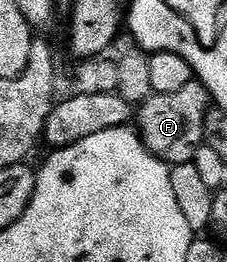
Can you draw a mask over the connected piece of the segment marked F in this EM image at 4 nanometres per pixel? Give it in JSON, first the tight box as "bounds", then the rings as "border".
{"bounds":[135,82,211,168],"border":[[[188,82],[185,87],[179,88],[179,92],[167,92],[166,94],[153,94],[145,102],[140,103],[135,110],[135,129],[141,135],[141,143],[149,149],[160,162],[166,162],[171,168],[182,166],[193,161],[195,152],[205,141],[203,136],[203,120],[211,108],[211,99],[207,88],[202,82]]]}

